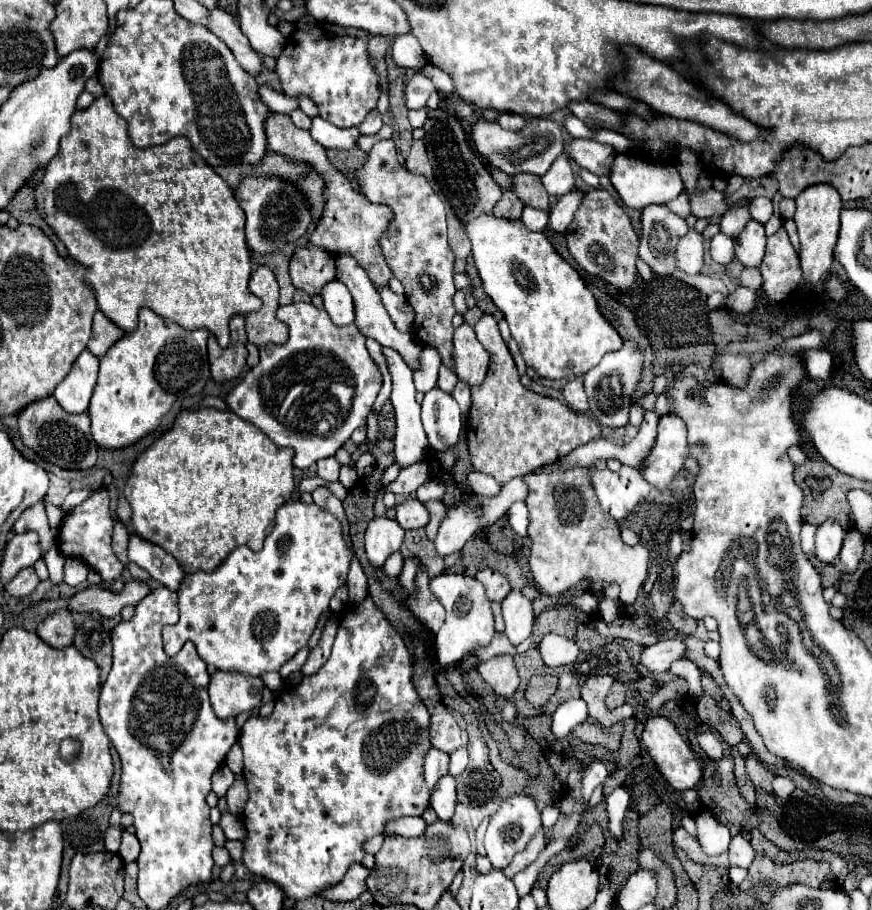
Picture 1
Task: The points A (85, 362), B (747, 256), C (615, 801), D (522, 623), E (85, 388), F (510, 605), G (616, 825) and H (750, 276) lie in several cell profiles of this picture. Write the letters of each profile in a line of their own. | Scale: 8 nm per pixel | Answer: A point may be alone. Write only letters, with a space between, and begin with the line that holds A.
A E
B
C G
D F
H

